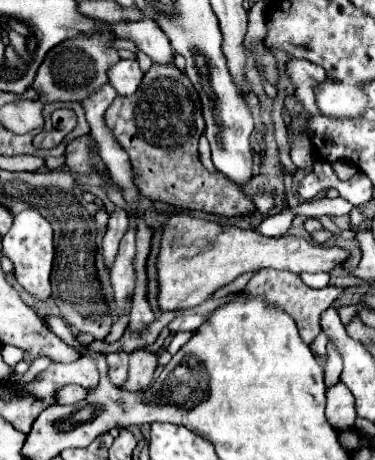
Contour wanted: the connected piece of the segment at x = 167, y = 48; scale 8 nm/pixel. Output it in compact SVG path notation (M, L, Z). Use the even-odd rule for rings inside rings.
M146 18L142 22L118 22L118 24L108 24L106 26L108 32L114 34L114 38L124 38L124 40L132 40L138 50L142 50L144 54L148 54L152 58L152 62L160 62L160 64L168 64L174 60L172 54L172 46L168 36L162 32L162 28Z

